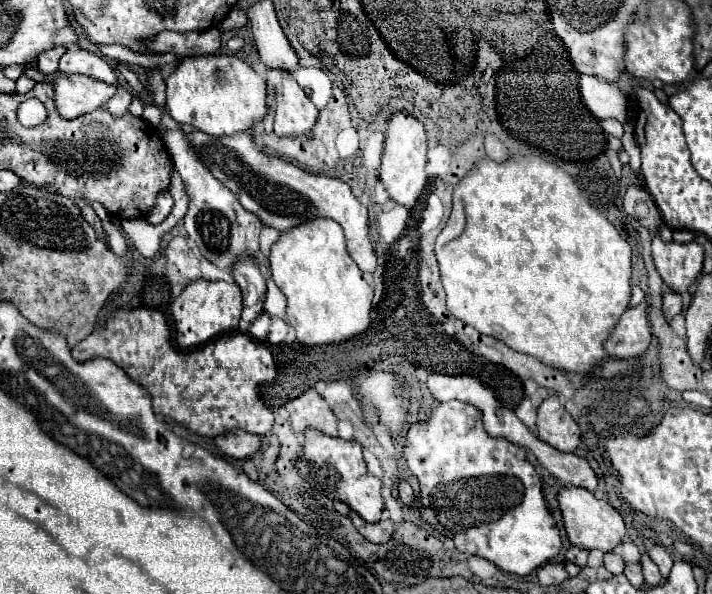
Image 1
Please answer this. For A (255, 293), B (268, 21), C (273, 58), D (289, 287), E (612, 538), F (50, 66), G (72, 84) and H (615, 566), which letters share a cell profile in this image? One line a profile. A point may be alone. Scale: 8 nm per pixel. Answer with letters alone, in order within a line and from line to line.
A
B C
D
E
F
G
H

